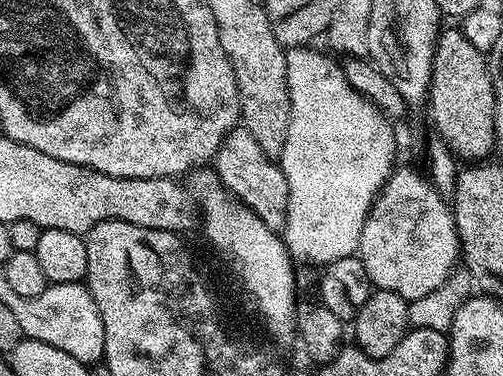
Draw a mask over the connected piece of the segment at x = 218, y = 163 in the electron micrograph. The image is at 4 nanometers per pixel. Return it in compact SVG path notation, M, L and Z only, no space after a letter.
M235 126L220 142L212 161L212 171L218 176L218 180L227 192L231 192L243 206L252 212L260 222L264 222L268 227L275 230L281 229L286 223L286 211L288 210L288 182L282 173L281 163L275 157L264 154L260 150L259 144L252 139L252 134L241 126Z

